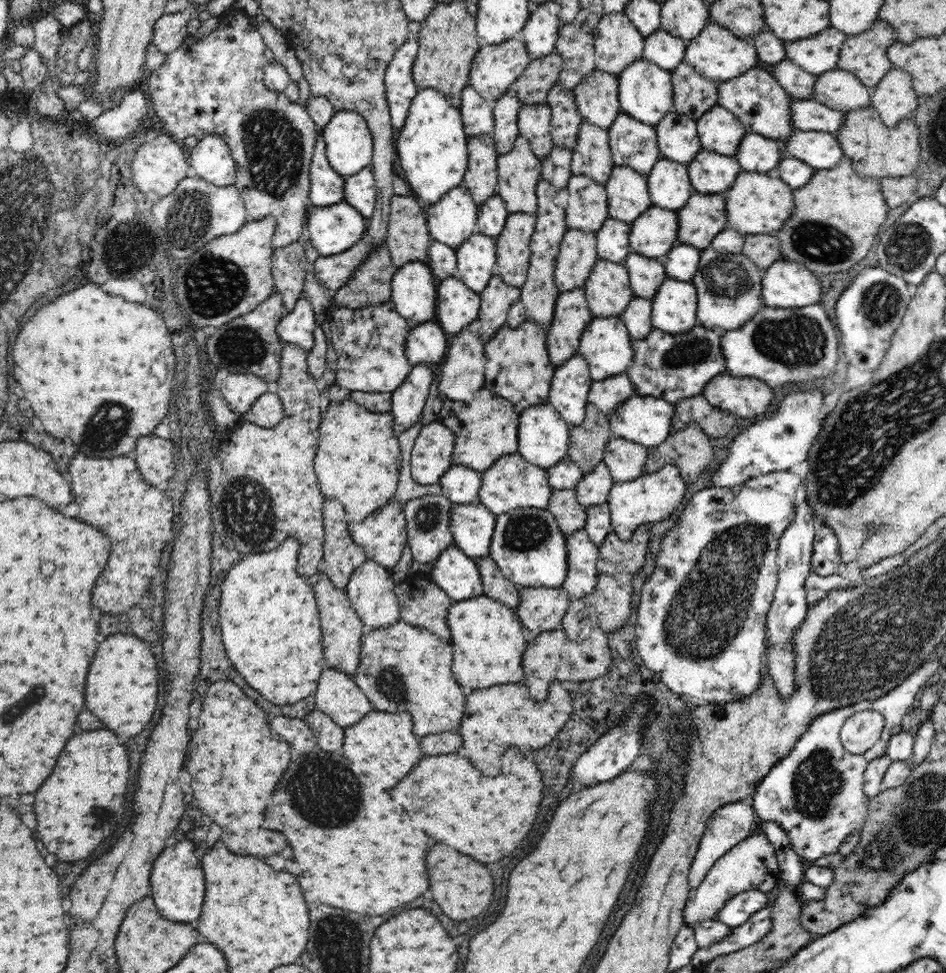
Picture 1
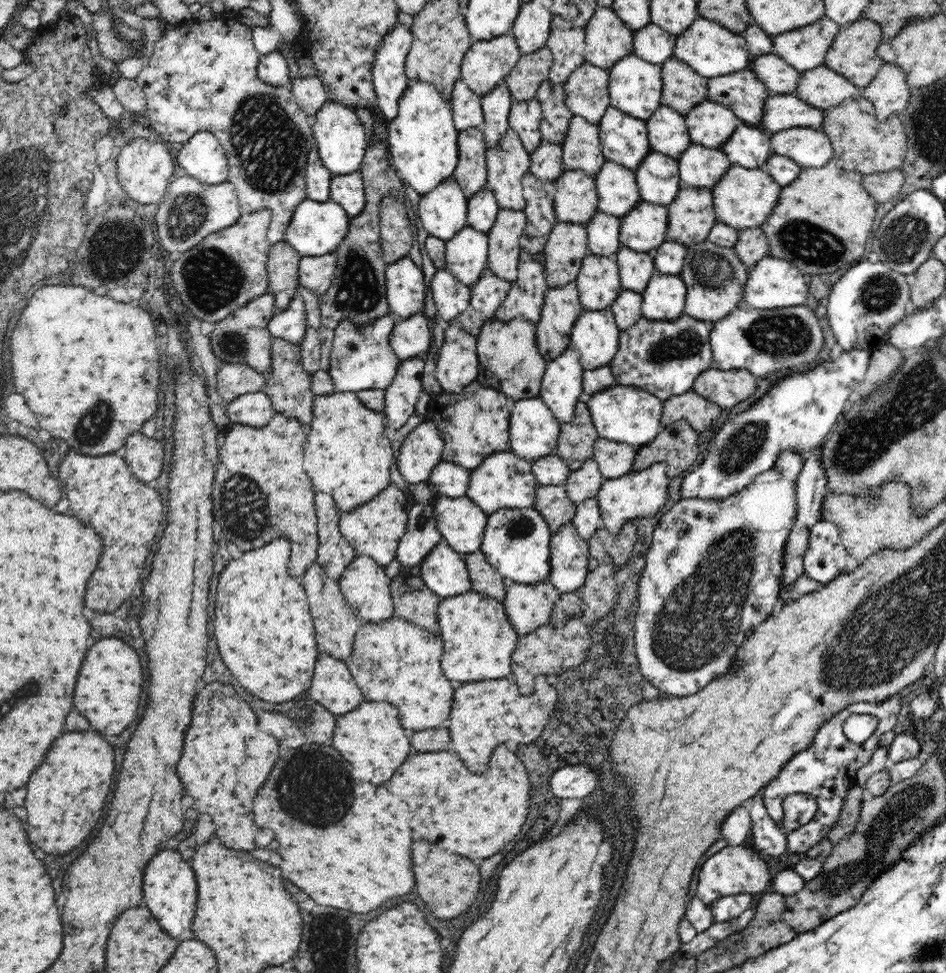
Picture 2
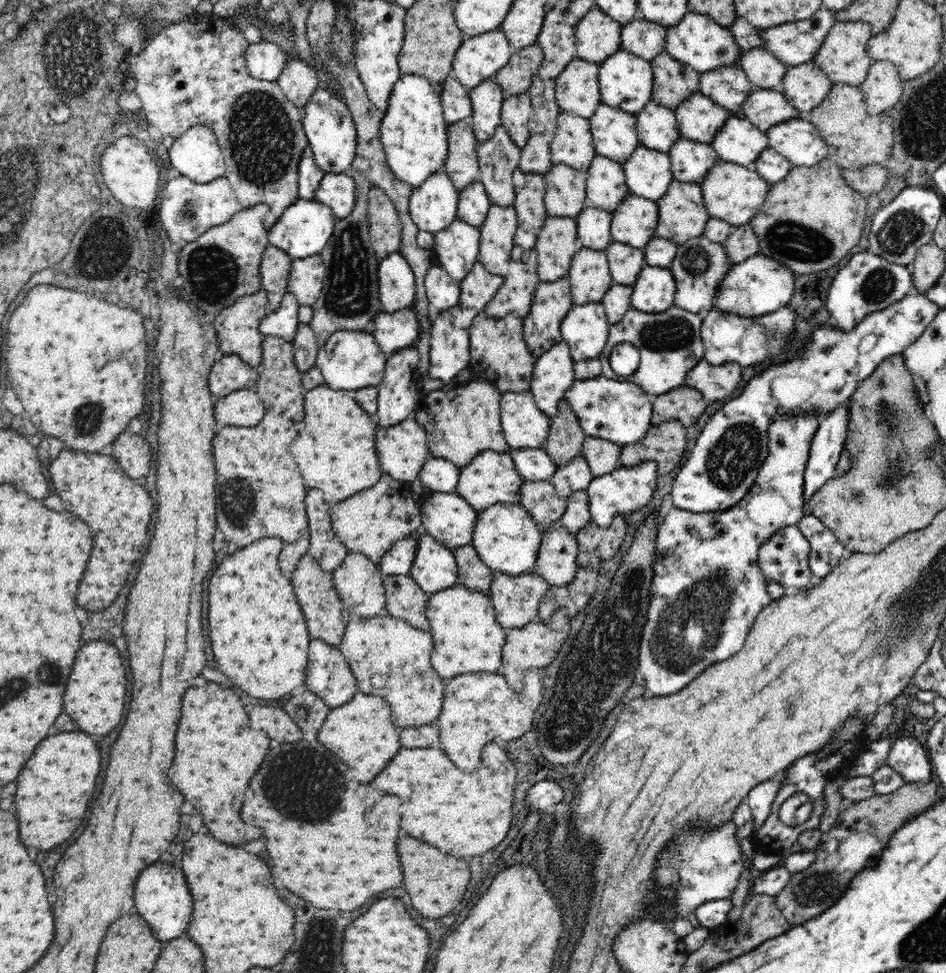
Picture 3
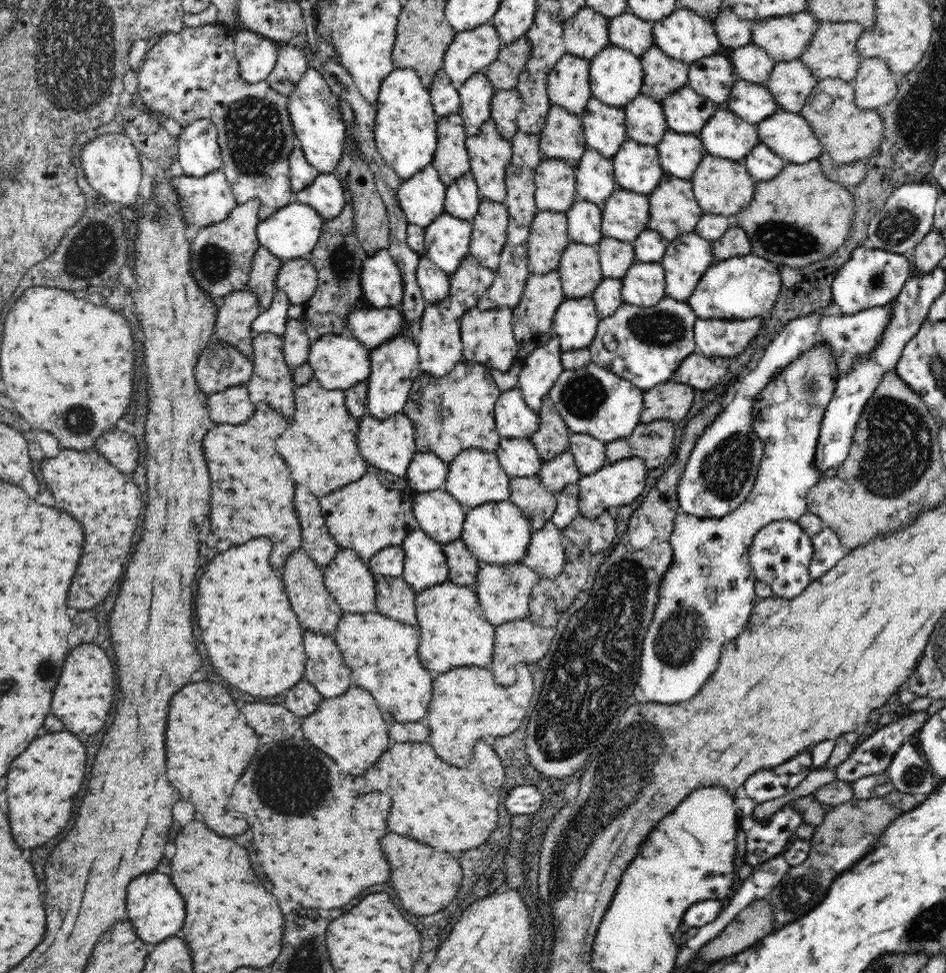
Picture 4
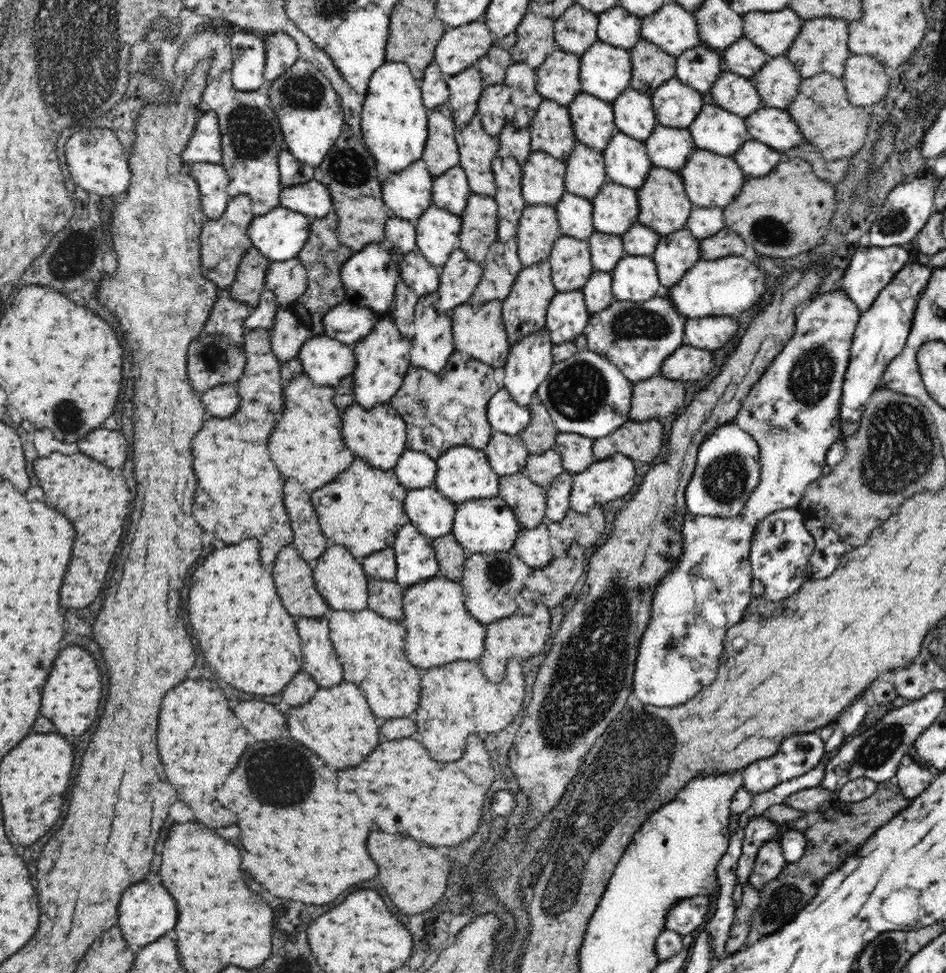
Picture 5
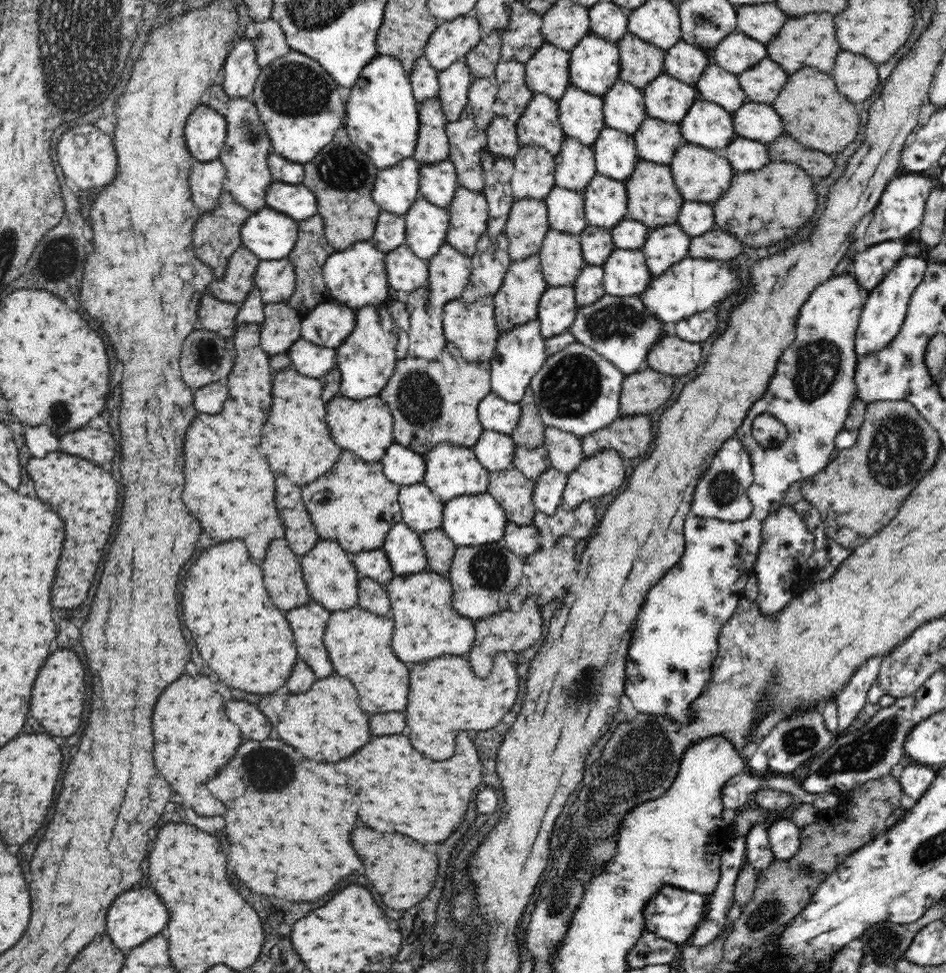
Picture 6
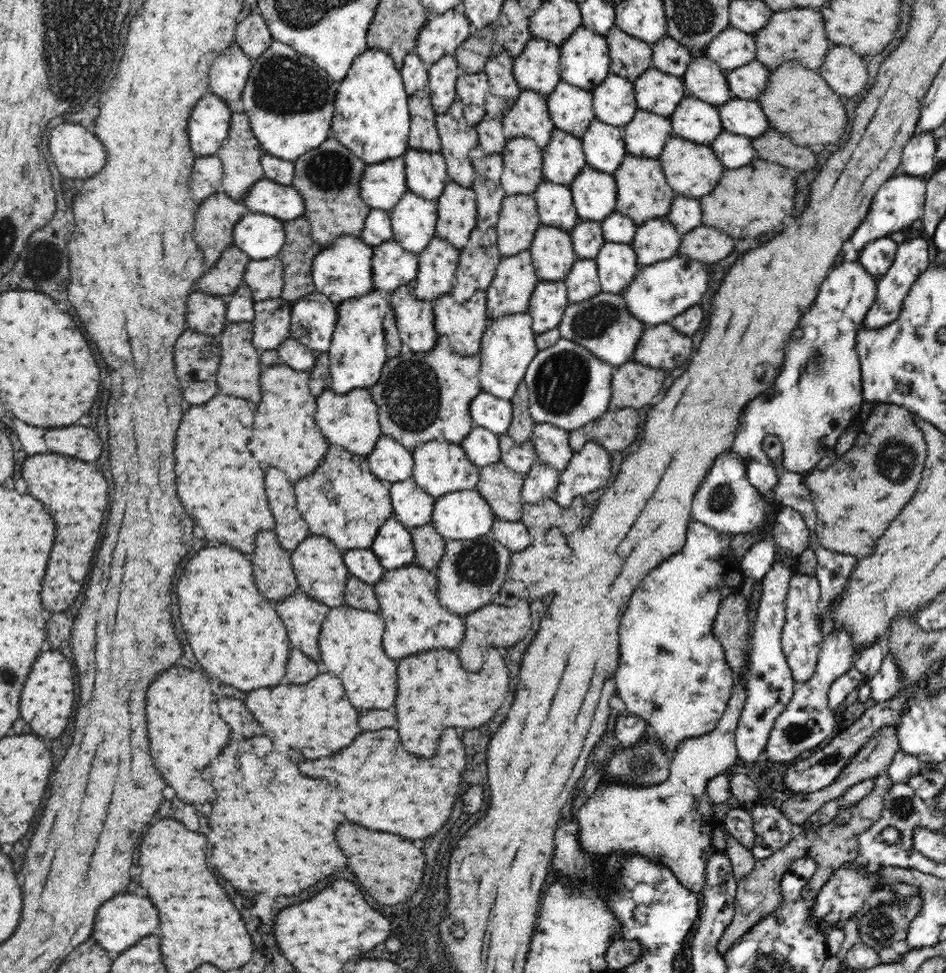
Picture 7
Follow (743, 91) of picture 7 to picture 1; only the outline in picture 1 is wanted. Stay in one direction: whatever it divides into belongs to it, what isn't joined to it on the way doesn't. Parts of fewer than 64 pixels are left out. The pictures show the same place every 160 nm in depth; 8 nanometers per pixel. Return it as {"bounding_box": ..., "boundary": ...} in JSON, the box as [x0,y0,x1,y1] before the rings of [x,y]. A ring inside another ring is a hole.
{"bounding_box":[814,69,871,113],"boundary":[[[832,69],[817,77],[814,99],[844,113],[871,106],[871,89],[851,72]]]}

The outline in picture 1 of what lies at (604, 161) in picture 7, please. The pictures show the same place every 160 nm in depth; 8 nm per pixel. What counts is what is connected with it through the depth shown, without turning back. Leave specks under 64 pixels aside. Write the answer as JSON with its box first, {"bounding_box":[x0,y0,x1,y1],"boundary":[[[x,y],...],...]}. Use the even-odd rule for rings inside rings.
{"bounding_box":[646,158,695,212],"boundary":[[[661,158],[646,176],[654,207],[678,212],[695,192],[687,165]]]}

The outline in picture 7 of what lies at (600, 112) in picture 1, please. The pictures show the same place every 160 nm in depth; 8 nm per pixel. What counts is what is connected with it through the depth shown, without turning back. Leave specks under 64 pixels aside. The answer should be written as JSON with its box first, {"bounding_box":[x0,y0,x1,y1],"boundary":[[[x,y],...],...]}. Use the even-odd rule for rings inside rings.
{"bounding_box":[513,38,560,95],"boundary":[[[532,38],[513,62],[513,73],[522,90],[550,95],[560,84],[559,46],[544,39]]]}

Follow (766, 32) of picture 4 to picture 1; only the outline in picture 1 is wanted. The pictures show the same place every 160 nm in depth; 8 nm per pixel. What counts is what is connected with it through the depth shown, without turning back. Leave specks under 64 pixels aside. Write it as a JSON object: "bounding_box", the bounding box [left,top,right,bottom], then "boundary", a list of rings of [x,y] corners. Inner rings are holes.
{"bounding_box":[785,27,848,77],"boundary":[[[833,27],[816,36],[785,43],[788,60],[819,77],[829,70],[836,69],[841,46],[848,38]]]}

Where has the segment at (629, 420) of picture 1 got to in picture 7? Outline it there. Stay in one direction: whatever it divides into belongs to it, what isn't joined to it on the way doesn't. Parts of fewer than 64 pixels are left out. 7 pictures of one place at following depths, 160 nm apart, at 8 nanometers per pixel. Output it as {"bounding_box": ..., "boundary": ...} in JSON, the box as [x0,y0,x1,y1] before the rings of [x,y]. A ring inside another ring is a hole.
{"bounding_box":[523,337,615,432],"boundary":[[[560,337],[554,346],[536,353],[523,378],[523,383],[527,385],[529,390],[532,418],[536,423],[552,424],[568,432],[583,429],[584,426],[602,418],[602,415],[609,411],[612,396],[612,375],[615,369],[614,366],[594,356],[587,348]]]}

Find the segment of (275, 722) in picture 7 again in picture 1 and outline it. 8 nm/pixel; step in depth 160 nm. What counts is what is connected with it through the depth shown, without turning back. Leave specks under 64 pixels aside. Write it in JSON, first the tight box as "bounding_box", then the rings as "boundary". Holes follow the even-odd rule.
{"bounding_box":[342,710,422,788],"boundary":[[[376,710],[368,713],[360,722],[344,729],[342,754],[350,762],[350,768],[356,776],[368,776],[372,782],[380,782],[384,788],[394,788],[400,780],[408,776],[408,772],[422,760],[419,737],[412,732],[412,716],[409,712],[402,714],[381,713]]]}

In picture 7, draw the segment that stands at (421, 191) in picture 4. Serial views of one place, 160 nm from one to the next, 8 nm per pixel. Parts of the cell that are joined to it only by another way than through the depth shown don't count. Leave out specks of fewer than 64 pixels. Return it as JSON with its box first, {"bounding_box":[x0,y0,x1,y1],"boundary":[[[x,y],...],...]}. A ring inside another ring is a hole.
{"bounding_box":[361,157,409,211],"boundary":[[[404,157],[367,165],[361,178],[361,197],[372,209],[391,211],[409,190]]]}

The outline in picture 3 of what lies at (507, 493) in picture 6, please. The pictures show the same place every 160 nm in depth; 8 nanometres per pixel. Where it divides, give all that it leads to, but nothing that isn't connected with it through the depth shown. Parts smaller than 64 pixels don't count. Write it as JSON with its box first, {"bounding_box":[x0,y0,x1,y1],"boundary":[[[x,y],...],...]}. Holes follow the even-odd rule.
{"bounding_box":[521,481,567,531],"boundary":[[[525,481],[521,504],[542,531],[560,521],[567,507],[567,499],[558,495],[554,484],[548,481]]]}

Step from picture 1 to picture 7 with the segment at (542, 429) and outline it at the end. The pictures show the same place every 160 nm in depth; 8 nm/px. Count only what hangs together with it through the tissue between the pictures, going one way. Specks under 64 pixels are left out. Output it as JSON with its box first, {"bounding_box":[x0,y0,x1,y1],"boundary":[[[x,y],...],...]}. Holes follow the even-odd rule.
{"bounding_box":[469,391,513,436],"boundary":[[[482,391],[472,400],[469,411],[475,427],[483,427],[498,436],[507,434],[513,417],[511,401]]]}

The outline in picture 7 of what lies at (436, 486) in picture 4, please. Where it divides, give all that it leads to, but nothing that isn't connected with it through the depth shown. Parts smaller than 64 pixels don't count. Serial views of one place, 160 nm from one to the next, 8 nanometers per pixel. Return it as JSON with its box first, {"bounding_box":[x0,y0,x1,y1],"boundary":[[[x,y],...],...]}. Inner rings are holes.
{"bounding_box":[368,435,416,483],"boundary":[[[385,435],[380,438],[373,454],[368,458],[373,473],[380,480],[391,483],[412,478],[414,466],[416,466],[412,450]]]}

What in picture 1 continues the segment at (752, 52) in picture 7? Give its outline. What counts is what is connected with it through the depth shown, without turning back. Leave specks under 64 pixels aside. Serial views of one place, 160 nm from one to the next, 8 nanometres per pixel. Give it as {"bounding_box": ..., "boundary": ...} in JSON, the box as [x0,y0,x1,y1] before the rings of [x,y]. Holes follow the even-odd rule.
{"bounding_box":[772,59,817,100],"boundary":[[[784,59],[773,65],[772,74],[784,87],[784,91],[791,94],[796,100],[812,100],[816,94],[817,76],[801,69],[791,60]]]}

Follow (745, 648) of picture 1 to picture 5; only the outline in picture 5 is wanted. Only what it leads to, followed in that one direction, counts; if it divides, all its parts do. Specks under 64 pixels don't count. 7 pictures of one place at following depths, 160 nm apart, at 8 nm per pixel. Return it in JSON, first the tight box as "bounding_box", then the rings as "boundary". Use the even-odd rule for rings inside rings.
{"bounding_box":[633,289,861,708],"boundary":[[[842,289],[821,294],[813,301],[808,301],[801,308],[802,310],[799,310],[795,317],[796,326],[792,338],[788,340],[786,346],[784,346],[784,350],[774,358],[774,362],[772,362],[766,369],[766,372],[762,374],[760,380],[750,388],[750,392],[748,392],[748,396],[742,400],[742,406],[740,406],[740,410],[738,410],[734,420],[738,424],[738,427],[742,428],[744,431],[748,431],[748,434],[750,434],[758,444],[760,478],[757,488],[750,494],[743,510],[740,510],[740,514],[736,514],[736,516],[725,519],[722,517],[698,516],[687,512],[684,516],[684,524],[682,524],[682,554],[680,554],[679,562],[672,567],[672,570],[670,570],[666,576],[664,576],[653,592],[651,619],[648,628],[646,628],[644,638],[641,638],[636,657],[633,682],[633,692],[642,700],[644,705],[654,705],[659,708],[680,706],[692,700],[692,698],[700,692],[700,688],[702,688],[704,684],[710,684],[710,682],[716,678],[717,670],[719,669],[719,658],[723,653],[727,629],[738,624],[738,622],[742,620],[743,612],[753,600],[750,586],[752,586],[752,579],[755,578],[755,576],[752,573],[751,564],[749,563],[749,549],[756,527],[762,519],[765,519],[769,514],[777,510],[801,509],[802,498],[804,498],[808,485],[822,476],[822,470],[827,468],[826,454],[828,453],[828,449],[830,449],[830,446],[832,446],[837,440],[837,437],[841,434],[840,409],[838,409],[838,406],[840,406],[842,384],[850,360],[851,342],[861,312],[858,310],[858,307],[854,305],[854,302],[848,299],[848,295],[846,295]]]}

